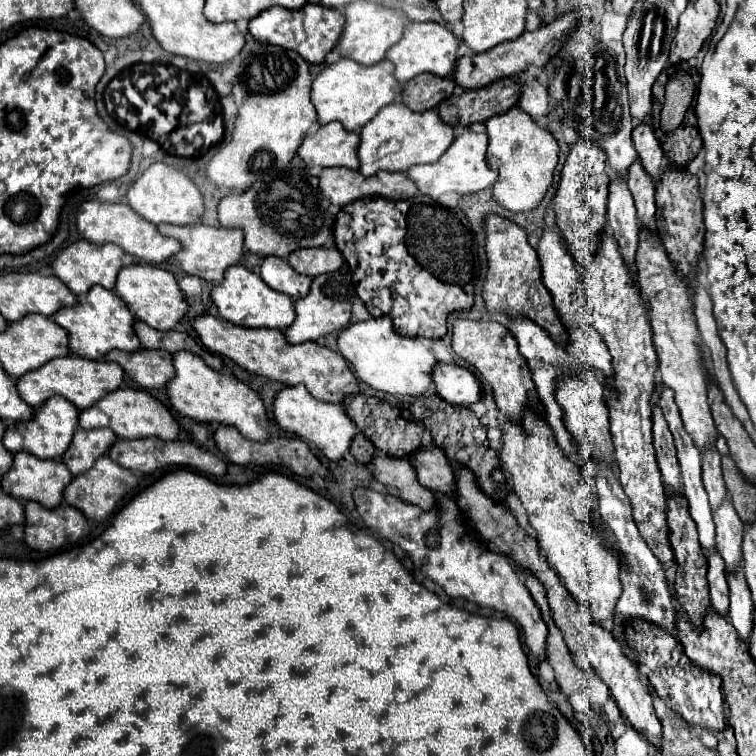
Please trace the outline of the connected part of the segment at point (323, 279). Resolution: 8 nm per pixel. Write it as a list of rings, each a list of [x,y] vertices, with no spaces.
[[[335,271],[335,273],[327,273],[327,275],[315,277],[309,295],[295,301],[297,319],[291,325],[291,329],[285,329],[287,341],[291,341],[291,343],[317,341],[319,337],[325,337],[329,333],[341,331],[343,327],[349,325],[351,305],[353,305],[355,297],[357,297],[357,293],[355,293],[355,287],[353,287],[353,281],[351,281],[349,273]]]

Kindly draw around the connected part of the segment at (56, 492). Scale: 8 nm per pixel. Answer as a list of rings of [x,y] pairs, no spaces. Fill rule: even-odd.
[[[23,451],[15,453],[13,467],[1,477],[1,485],[5,493],[11,493],[17,499],[25,501],[37,501],[45,507],[59,507],[63,503],[63,491],[73,481],[73,475],[69,473],[67,465],[63,465],[61,459],[37,459],[35,455]]]

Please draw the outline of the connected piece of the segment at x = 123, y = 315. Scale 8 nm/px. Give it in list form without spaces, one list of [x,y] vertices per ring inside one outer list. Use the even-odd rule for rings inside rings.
[[[95,285],[85,299],[81,299],[73,307],[63,307],[53,315],[53,321],[67,329],[69,333],[69,349],[73,355],[87,357],[87,359],[101,359],[113,349],[119,351],[135,351],[141,349],[139,337],[135,337],[133,325],[135,325],[135,315],[129,311],[125,301],[117,297],[115,291],[103,289]]]

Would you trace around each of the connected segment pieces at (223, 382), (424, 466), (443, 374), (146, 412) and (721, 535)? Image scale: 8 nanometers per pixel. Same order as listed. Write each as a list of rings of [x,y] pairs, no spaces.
[[[179,351],[173,355],[173,361],[175,361],[175,377],[167,383],[167,393],[169,393],[171,405],[177,413],[197,419],[201,423],[231,425],[231,427],[239,429],[239,433],[243,433],[243,437],[247,437],[251,441],[269,439],[265,405],[251,387],[247,387],[243,381],[239,381],[235,377],[227,377],[219,371],[213,371],[195,353]]]
[[[419,449],[409,457],[409,463],[415,467],[417,477],[423,487],[433,489],[439,495],[455,497],[455,475],[453,465],[445,457],[443,449]]]
[[[441,363],[433,373],[433,383],[437,395],[451,405],[469,407],[481,401],[479,379],[465,367]]]
[[[117,389],[103,399],[99,399],[93,407],[81,411],[79,415],[79,425],[83,429],[99,429],[99,427],[109,427],[115,431],[117,437],[121,439],[145,439],[145,437],[157,437],[163,441],[175,441],[181,437],[181,423],[173,417],[173,413],[153,395],[141,389]]]
[[[725,501],[719,509],[713,509],[713,523],[717,533],[717,551],[725,559],[725,565],[741,563],[741,537],[743,537],[743,521],[733,509],[731,501]]]

